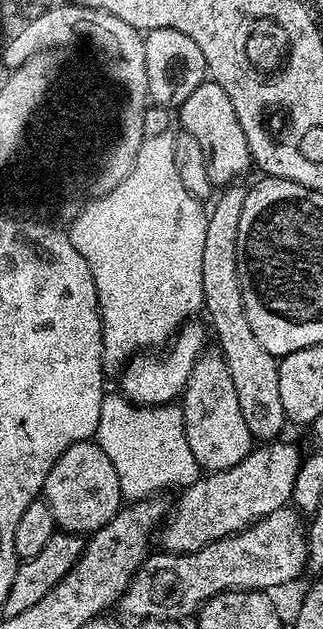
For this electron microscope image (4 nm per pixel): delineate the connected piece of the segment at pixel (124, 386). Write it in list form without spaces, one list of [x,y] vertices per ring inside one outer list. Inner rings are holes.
[[[200,321],[183,323],[180,330],[172,336],[167,346],[159,353],[133,355],[119,372],[119,394],[131,403],[139,403],[141,407],[163,407],[175,404],[184,394],[184,387],[187,385],[187,379],[195,363],[206,351],[204,342],[210,339],[205,324],[196,322]]]

